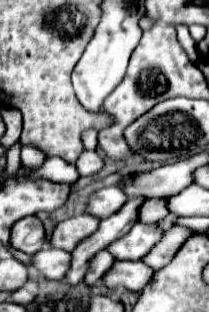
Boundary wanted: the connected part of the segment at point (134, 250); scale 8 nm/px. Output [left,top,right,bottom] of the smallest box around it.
[109,223,165,261]

